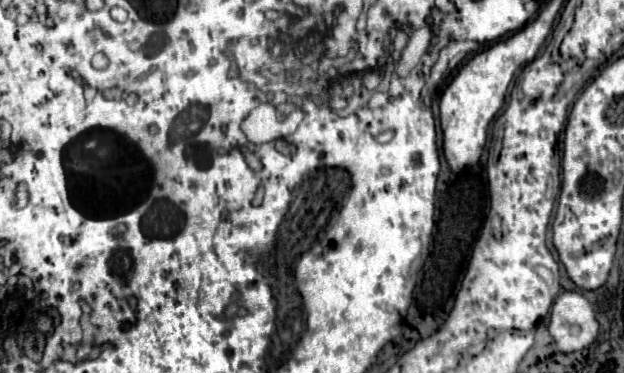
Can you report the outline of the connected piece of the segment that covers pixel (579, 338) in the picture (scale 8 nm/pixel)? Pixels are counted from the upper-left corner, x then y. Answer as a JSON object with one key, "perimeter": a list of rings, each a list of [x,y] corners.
{"perimeter":[[[578,292],[560,294],[552,306],[548,332],[558,352],[568,354],[588,348],[598,334],[598,322],[590,302]]]}

